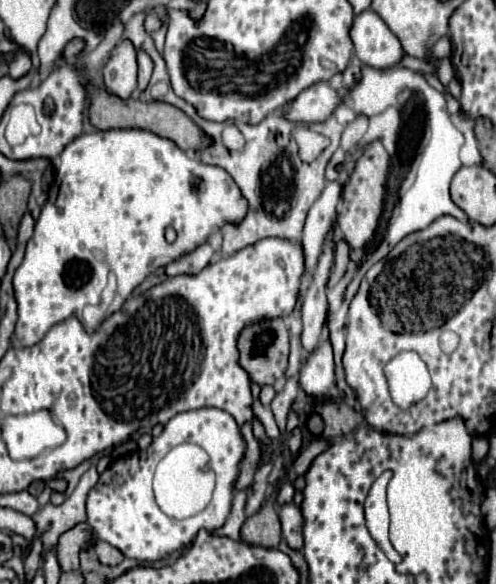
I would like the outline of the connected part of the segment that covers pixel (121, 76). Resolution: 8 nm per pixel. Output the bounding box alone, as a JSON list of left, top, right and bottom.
[104,38,136,100]

